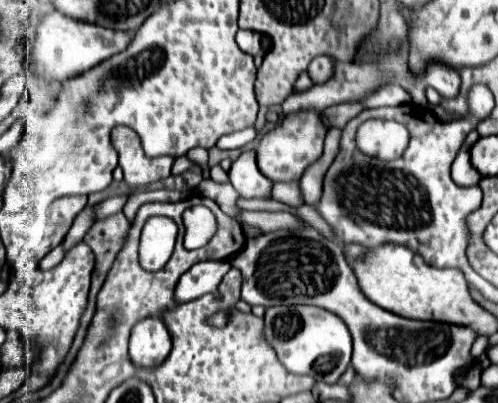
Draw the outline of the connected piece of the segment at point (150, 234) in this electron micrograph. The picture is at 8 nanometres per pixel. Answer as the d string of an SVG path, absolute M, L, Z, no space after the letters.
M150 217L140 237L140 265L146 271L160 271L172 255L176 223L168 217Z

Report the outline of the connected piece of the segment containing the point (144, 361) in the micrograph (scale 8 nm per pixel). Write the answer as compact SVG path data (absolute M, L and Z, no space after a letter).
M162 315L138 321L130 335L130 359L136 367L156 367L170 353L172 341Z

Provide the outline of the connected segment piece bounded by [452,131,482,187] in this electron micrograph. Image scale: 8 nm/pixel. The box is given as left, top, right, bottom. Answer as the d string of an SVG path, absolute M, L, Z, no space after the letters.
M472 131L468 133L468 137L464 139L454 163L452 163L452 179L458 183L458 185L464 185L464 187L472 187L472 185L478 185L482 175L472 167L472 161L470 161L470 147L478 141L478 133Z

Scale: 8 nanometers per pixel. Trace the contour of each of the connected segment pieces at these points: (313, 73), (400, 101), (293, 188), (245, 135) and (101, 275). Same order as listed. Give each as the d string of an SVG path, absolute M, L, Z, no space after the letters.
M320 55L316 59L312 59L312 63L308 65L308 73L312 77L314 83L324 83L332 77L332 71L334 71L334 59L328 55Z
M382 85L380 89L368 93L360 103L366 109L382 107L382 105L404 105L410 101L410 95L400 87L400 85Z
M286 181L286 183L274 183L272 187L272 199L282 201L290 207L302 207L302 195L300 195L300 181Z
M246 127L244 131L234 131L234 133L228 133L228 135L220 137L216 147L220 147L220 149L240 149L240 147L248 145L254 137L256 137L256 129Z
M116 213L112 217L96 221L88 229L88 233L84 235L84 243L96 255L90 286L94 299L98 295L100 287L104 285L106 275L112 269L112 263L116 261L116 255L120 253L120 247L124 247L124 239L128 237L128 231L130 231L130 223L126 221L124 213Z

